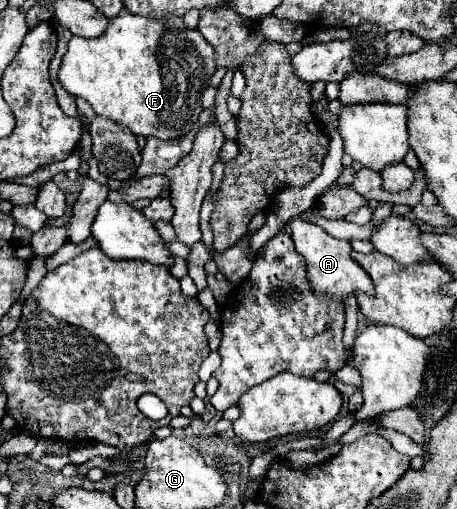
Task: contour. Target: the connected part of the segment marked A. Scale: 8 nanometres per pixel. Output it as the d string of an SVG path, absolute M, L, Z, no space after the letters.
M293 217L289 221L289 231L295 241L295 249L305 257L307 263L307 281L311 281L311 287L315 287L317 295L329 295L331 299L337 299L345 303L349 295L355 295L357 291L363 291L367 297L373 297L373 283L371 277L355 261L351 259L351 243L343 239L335 239L329 233L325 233L321 227L313 223L305 223L301 217Z

